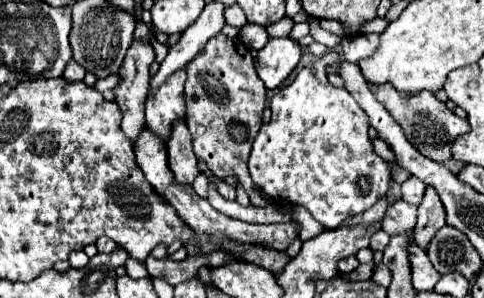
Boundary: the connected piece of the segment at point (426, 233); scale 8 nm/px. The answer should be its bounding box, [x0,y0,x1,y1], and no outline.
[415,186,445,248]

